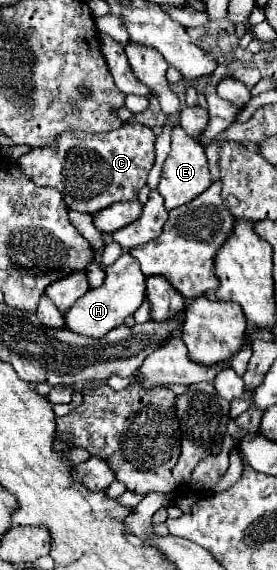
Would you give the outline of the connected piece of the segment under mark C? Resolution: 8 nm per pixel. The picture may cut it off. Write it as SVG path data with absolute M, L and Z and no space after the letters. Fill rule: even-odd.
M125 123L107 133L67 131L55 143L31 149L17 163L35 185L59 189L69 209L93 215L113 203L137 199L155 161L153 141L153 131L139 123Z

